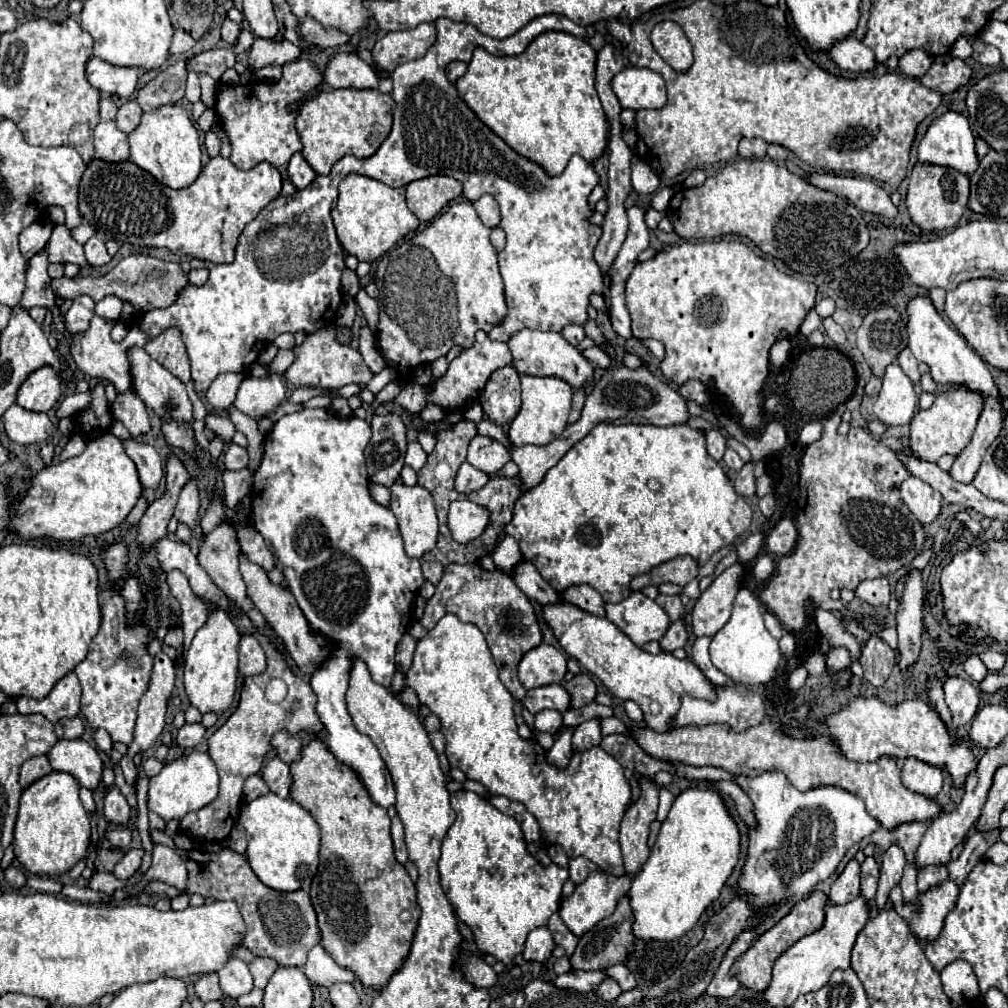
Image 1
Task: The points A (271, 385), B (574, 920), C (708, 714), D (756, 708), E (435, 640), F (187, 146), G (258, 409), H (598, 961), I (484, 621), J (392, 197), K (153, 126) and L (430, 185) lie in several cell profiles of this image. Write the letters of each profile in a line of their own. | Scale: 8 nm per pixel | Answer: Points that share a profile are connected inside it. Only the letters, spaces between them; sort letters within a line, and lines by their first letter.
A G
B
C D
E
F K
H
I
J
L

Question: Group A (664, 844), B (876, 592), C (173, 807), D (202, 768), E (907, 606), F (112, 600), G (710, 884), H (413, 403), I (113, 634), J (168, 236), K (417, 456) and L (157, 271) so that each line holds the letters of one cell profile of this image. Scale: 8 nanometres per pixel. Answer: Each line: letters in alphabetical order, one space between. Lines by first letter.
A G
B
C D
E
F I
H
J
K
L

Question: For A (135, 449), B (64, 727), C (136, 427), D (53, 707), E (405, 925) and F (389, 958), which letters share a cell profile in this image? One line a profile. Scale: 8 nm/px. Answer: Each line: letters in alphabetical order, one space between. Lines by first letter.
A
B
C
D
E F

